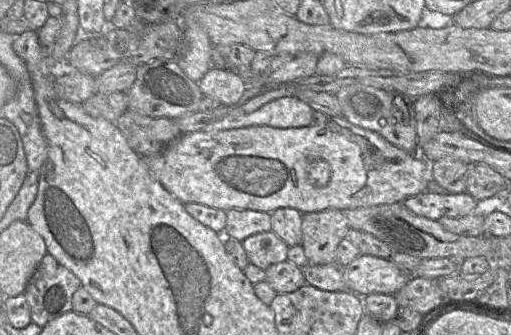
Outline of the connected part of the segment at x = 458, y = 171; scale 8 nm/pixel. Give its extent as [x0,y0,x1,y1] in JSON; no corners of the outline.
[428,159,467,194]

